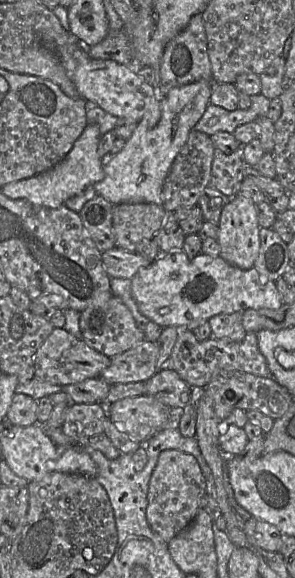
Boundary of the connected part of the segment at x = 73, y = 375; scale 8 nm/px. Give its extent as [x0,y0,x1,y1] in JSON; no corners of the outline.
[34,328,111,386]

